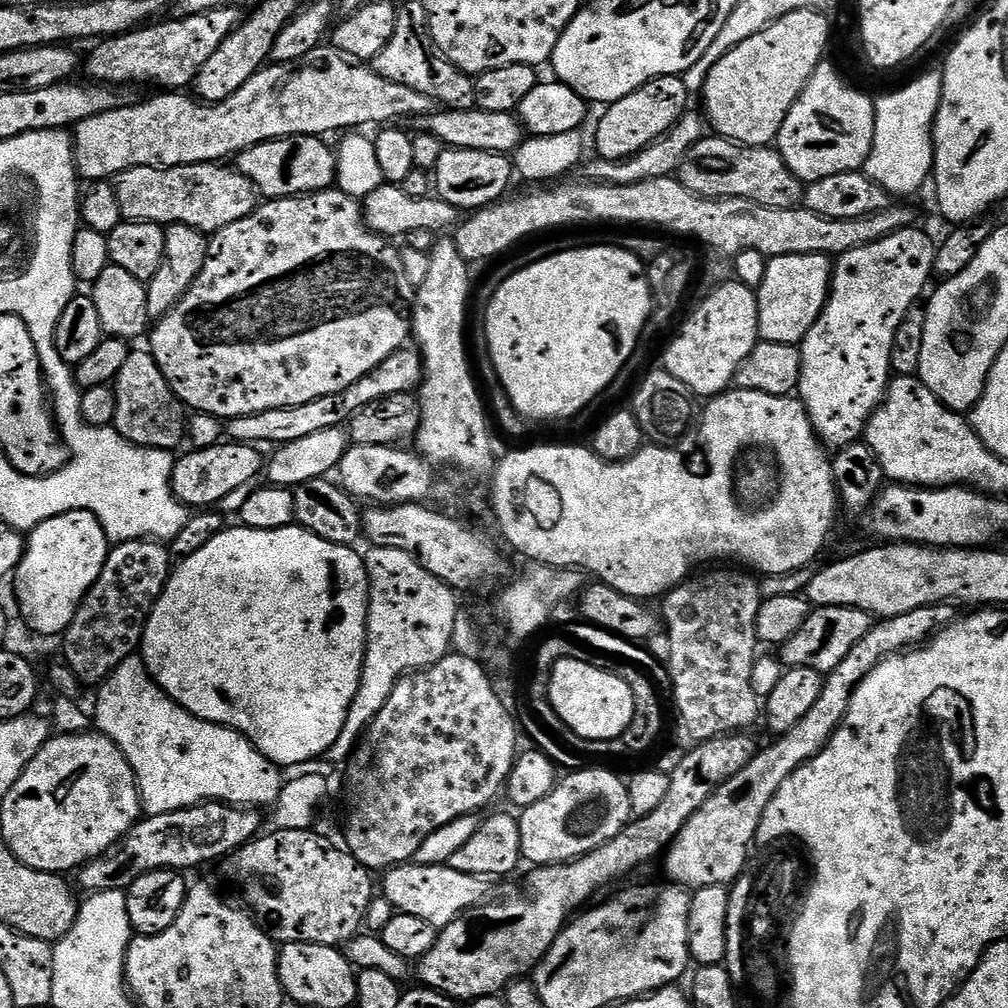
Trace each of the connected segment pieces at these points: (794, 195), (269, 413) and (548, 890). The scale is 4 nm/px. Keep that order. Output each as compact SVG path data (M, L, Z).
M715 134L705 135L688 151L686 158L676 167L676 179L694 194L702 198L738 198L749 200L758 206L785 204L787 208L801 207L804 199L805 181L792 173L782 154L772 146L755 148L745 144L735 144Z
M405 346L396 352L382 366L370 370L366 378L358 378L354 386L346 386L338 394L326 394L326 398L314 398L314 402L306 402L306 406L290 406L282 410L266 410L249 416L239 416L227 421L226 436L237 444L255 444L279 446L286 442L298 442L298 438L307 438L310 434L318 434L318 430L330 430L347 425L362 406L370 406L370 402L378 402L378 398L386 398L403 392L415 393L424 379L424 361L415 347Z
M744 730L729 732L726 736L701 740L692 746L696 748L689 747L678 770L671 775L670 790L666 790L658 810L629 820L610 842L576 860L533 867L521 896L478 904L439 929L436 944L418 961L419 983L457 1002L467 1002L503 993L516 975L524 976L527 972L529 975L544 959L573 913L583 909L603 884L626 875L656 855L657 859L688 819L716 793L716 788L734 778L738 770L756 757L758 743L748 735L752 734Z

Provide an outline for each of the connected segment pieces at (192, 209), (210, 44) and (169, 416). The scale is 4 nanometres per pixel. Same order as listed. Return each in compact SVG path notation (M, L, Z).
M220 162L177 168L131 168L115 177L114 183L124 220L148 220L161 226L185 224L205 234L221 232L230 222L246 218L258 207L258 193L250 178Z
M219 8L218 10L206 10L206 14L194 14L190 18L161 19L159 22L148 22L130 32L123 32L121 36L109 36L97 43L96 48L86 56L86 68L88 64L89 81L109 86L124 86L120 84L157 84L160 90L184 90L187 86L195 85L198 70L206 66L206 61L214 55L214 50L226 42L226 38L239 26L242 12L239 8Z
M129 351L122 370L118 370L114 387L118 398L114 427L118 434L122 434L122 438L143 448L157 448L167 452L185 443L189 417L184 403L174 394L174 390L170 390L170 382L166 382L166 374L162 374L151 351Z

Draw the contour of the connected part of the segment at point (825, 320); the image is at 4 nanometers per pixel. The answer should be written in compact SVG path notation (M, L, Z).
M913 226L835 257L832 287L826 306L816 325L808 331L808 336L799 345L802 374L798 398L803 402L816 437L825 449L839 450L857 443L863 437L864 425L888 390L892 372L890 346L894 346L898 322L902 322L906 310L910 310L910 306L925 295L924 287L927 286L928 279L933 279L934 276L937 247L936 240L932 241L920 226Z

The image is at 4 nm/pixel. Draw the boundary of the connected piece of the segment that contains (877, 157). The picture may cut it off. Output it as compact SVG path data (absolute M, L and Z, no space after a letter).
M937 71L924 72L905 88L875 101L876 125L874 146L862 169L875 184L882 186L893 197L916 192L932 176L932 125L944 89L944 77Z

